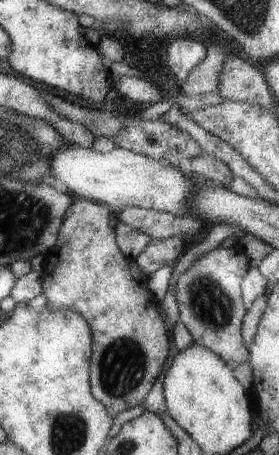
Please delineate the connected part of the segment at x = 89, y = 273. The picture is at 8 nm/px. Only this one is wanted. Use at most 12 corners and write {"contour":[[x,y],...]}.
{"contour":[[73,199],[41,273],[91,331],[89,387],[115,419],[169,355],[111,209]]}

